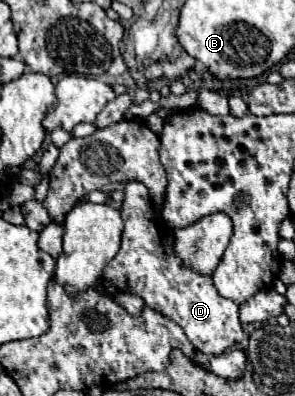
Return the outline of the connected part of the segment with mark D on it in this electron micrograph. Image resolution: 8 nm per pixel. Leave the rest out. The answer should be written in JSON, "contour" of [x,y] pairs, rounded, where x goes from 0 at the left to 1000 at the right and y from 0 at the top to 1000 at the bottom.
{"contour":[[[441,457],[427,472],[414,553],[414,624],[400,644],[353,674],[353,699],[373,705],[407,735],[441,730],[447,740],[508,760],[522,780],[542,780],[563,801],[590,806],[671,886],[698,896],[739,896],[719,902],[698,927],[712,942],[759,957],[814,957],[827,947],[834,896],[814,881],[759,891],[827,856],[807,775],[793,770],[793,760],[739,745],[712,699],[685,699],[651,679],[610,669],[590,639],[583,578],[549,558],[542,538],[508,513],[502,477],[468,457]]]}

